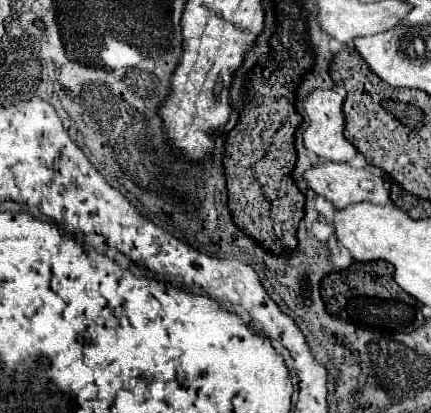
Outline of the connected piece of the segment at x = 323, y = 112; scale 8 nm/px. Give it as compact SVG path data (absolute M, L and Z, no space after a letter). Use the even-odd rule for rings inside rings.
M314 89L304 101L302 101L302 107L304 107L304 113L308 115L310 123L304 131L304 147L308 151L314 151L322 161L350 161L358 151L356 147L346 141L344 137L344 115L342 115L342 103L344 103L344 97L336 91L336 89Z

